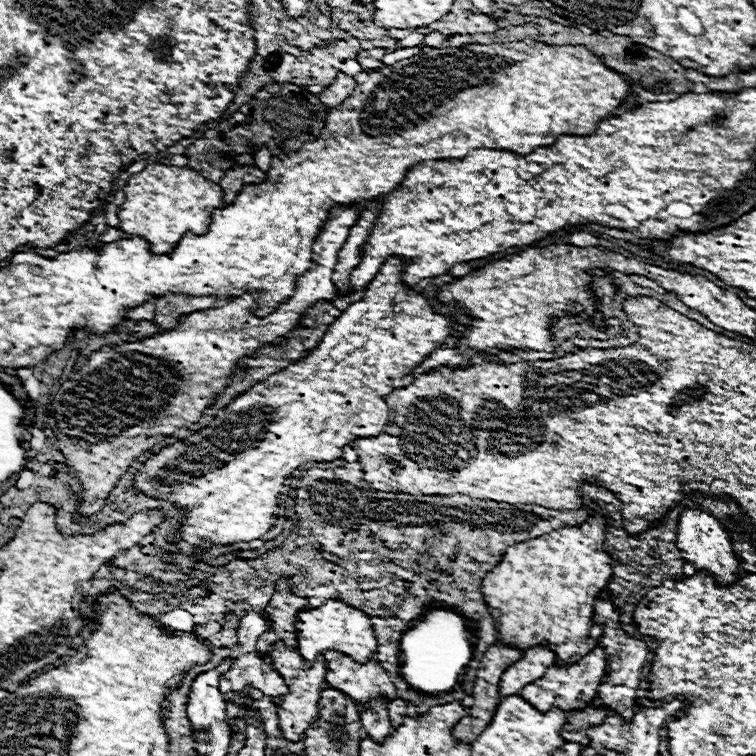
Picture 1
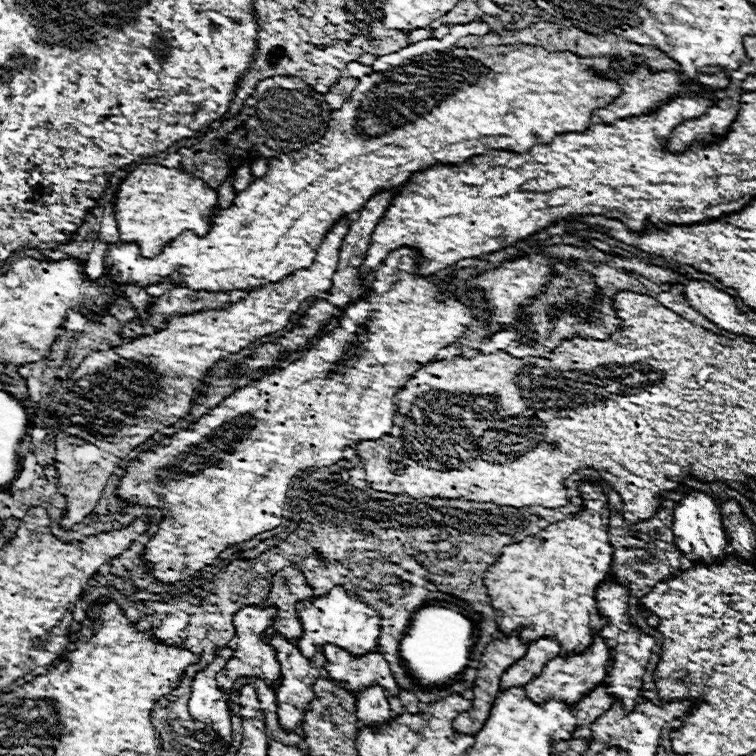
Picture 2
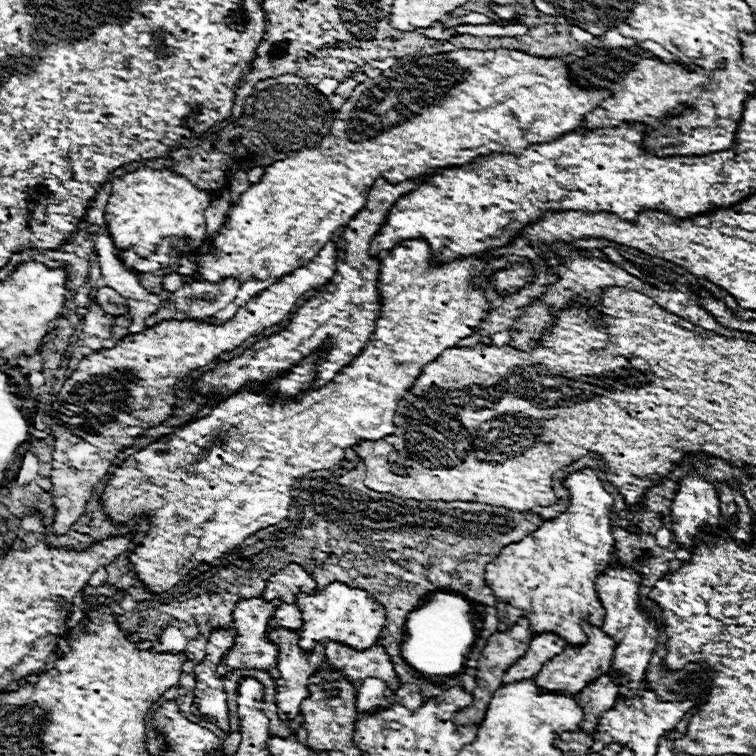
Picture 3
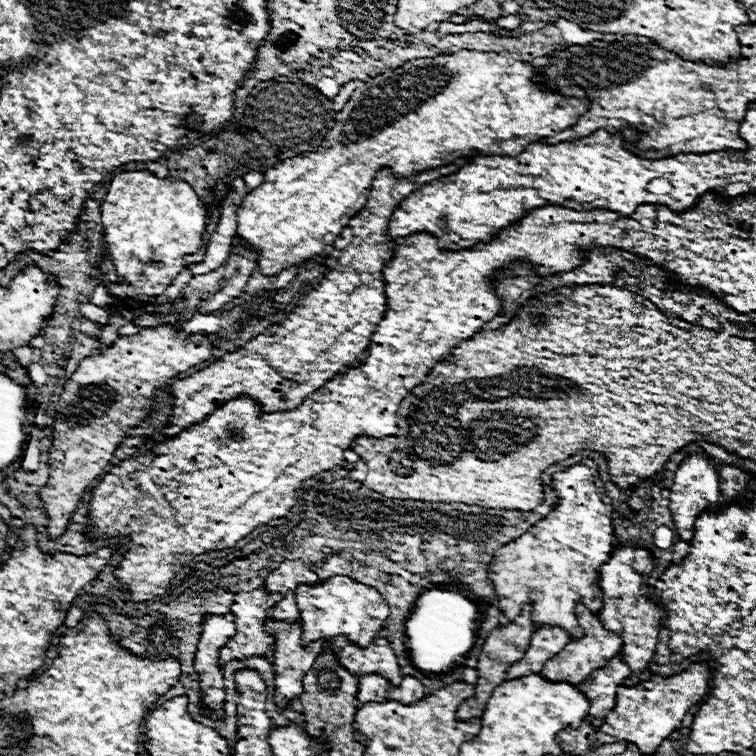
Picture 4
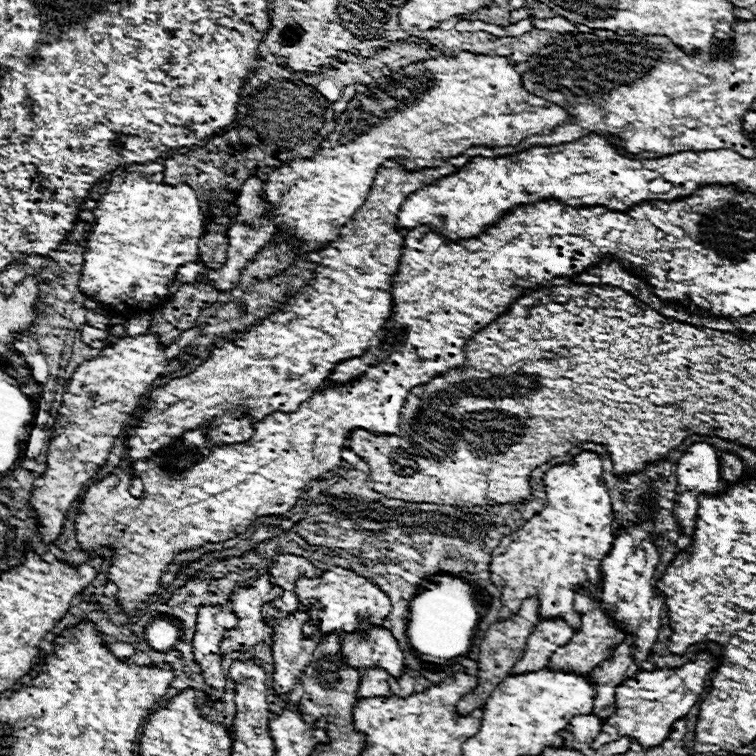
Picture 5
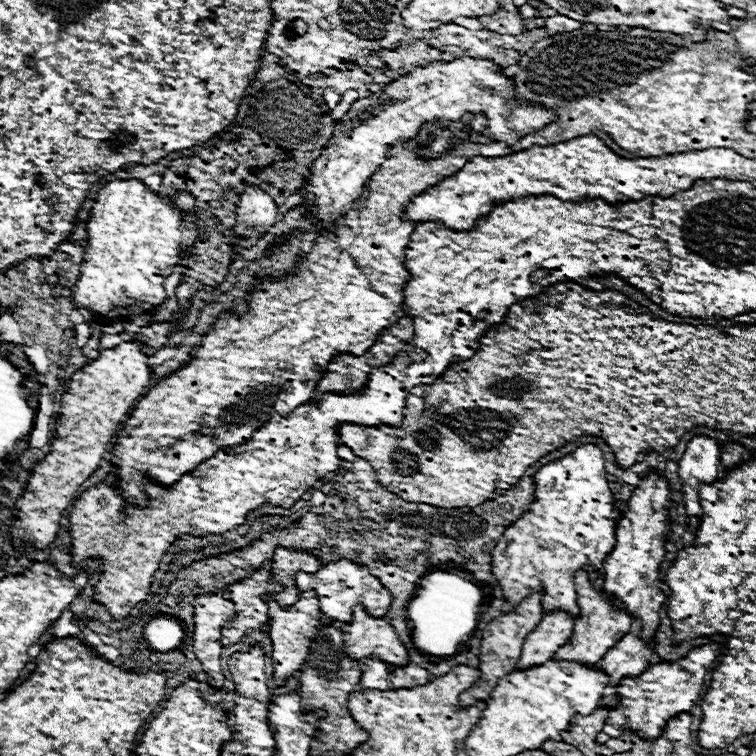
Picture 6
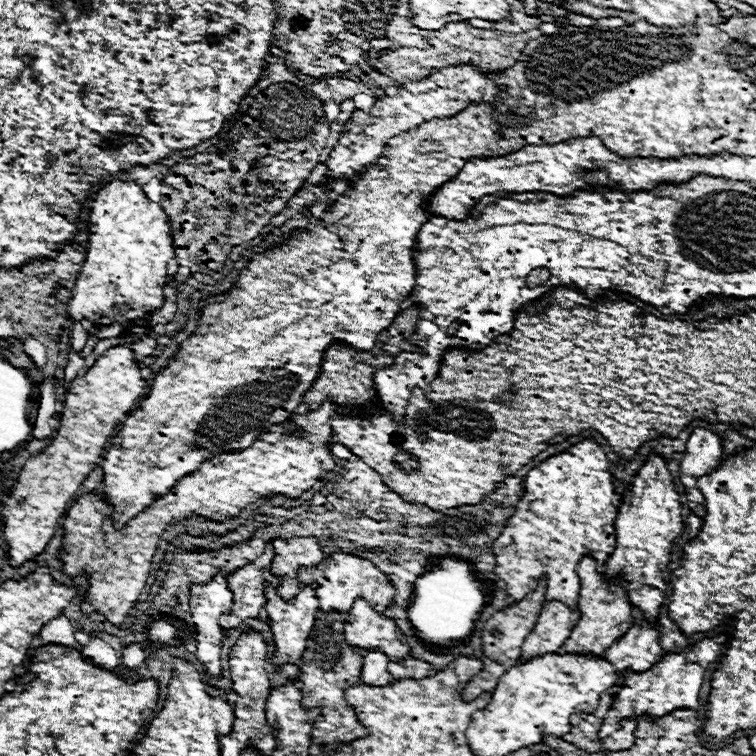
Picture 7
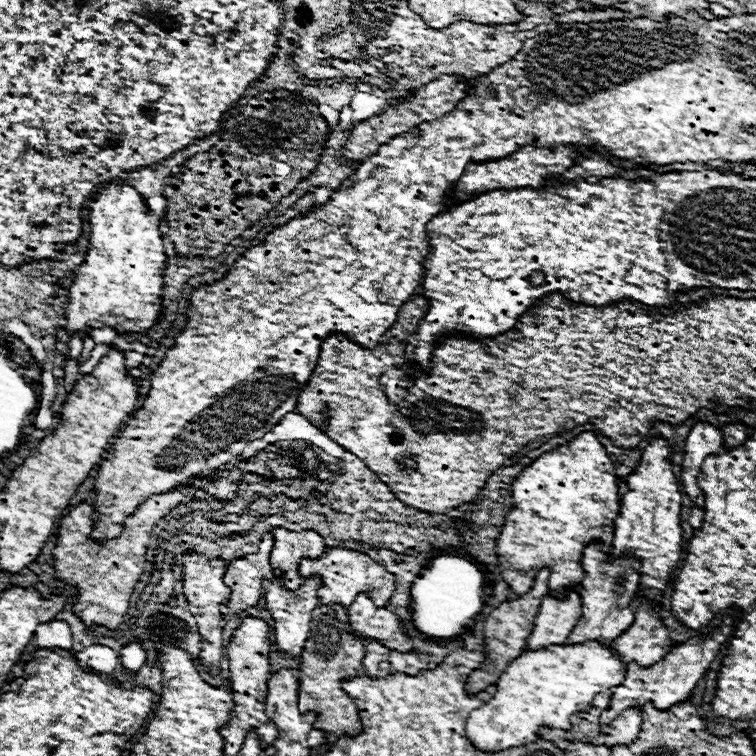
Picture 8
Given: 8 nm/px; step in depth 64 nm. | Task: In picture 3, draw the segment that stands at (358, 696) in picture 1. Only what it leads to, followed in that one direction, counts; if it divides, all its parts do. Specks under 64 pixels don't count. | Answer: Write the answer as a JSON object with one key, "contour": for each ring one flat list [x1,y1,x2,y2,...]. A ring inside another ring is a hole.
{"contour":[[328,642,326,660,332,668,346,672,352,682,362,682,366,676,378,676,380,680,386,680,390,690,398,690,398,686,402,684,386,648,380,642,364,652,340,642]]}

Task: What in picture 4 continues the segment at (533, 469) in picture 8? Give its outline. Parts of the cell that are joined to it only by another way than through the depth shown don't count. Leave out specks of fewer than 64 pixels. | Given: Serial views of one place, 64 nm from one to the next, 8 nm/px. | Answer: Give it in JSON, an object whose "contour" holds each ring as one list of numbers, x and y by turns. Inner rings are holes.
{"contour":[[582,458,580,464,552,474,552,490,558,496,552,512,494,552,488,578,496,588,498,608,508,620,514,620,522,606,532,602,532,616,538,626,562,626,568,628,572,638,582,638,584,630,578,624,574,608,578,600,594,608,596,614,602,608,602,600,598,598,598,574,616,544,612,500,604,490,596,462,590,458]]}

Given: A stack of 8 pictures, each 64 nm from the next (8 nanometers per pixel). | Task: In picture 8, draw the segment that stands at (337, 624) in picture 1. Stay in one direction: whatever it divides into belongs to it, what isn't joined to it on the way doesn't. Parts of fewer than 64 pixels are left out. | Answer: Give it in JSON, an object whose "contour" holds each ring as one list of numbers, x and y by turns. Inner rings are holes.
{"contour":[[338,546,338,548,326,548,320,558,302,558,300,562,300,574,302,576,322,576,322,586,318,588,318,598,326,602,338,602,342,606,350,606,358,592,366,592,374,604,386,606,392,592,394,592,394,574,390,574,382,564,372,560,368,554]]}

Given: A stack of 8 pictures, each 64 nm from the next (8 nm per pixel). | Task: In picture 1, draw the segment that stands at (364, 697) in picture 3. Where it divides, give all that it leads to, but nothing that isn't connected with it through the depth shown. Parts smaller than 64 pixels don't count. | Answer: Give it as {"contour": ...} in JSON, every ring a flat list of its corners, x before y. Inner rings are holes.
{"contour":[[370,700,370,708,360,710,360,722,364,732,372,738,382,742,390,732,392,732,392,724,390,724,390,716,388,716,388,708,386,708,386,700]]}

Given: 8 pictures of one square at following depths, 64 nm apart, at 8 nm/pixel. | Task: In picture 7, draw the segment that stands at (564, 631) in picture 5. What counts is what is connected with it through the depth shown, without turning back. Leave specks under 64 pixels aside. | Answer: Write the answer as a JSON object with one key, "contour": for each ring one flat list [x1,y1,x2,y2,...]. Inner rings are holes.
{"contour":[[544,602,542,612,538,616,538,624,534,632,526,636,526,644,522,646,522,660,530,656,540,656,546,652,556,652,570,636,572,628,578,624,580,612,572,610,562,602]]}

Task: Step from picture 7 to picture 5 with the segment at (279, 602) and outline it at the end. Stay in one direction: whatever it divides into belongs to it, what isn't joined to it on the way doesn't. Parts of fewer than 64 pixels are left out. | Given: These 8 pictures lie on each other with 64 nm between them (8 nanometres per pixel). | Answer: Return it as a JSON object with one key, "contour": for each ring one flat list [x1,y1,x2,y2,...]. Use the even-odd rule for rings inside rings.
{"contour":[[316,602,310,610,298,610,290,616,282,616,272,604,266,604,264,612,266,616,270,618,270,624,272,624,272,652,274,652,274,690,276,694,286,694,290,690,294,690,294,678,298,678,306,664,310,664,310,656,318,644,318,636,314,634,312,638,306,638,302,628,306,622,318,622,316,614,320,610,320,604]]}

